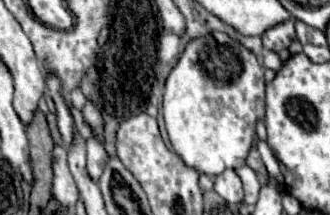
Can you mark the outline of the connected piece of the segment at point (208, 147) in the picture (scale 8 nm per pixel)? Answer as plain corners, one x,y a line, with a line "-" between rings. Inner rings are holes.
226,33
194,39
166,79
162,111
170,143
190,169
210,177
216,177
224,169
238,169
246,163
246,155
254,143
256,121
264,117
264,69
252,51
230,39

